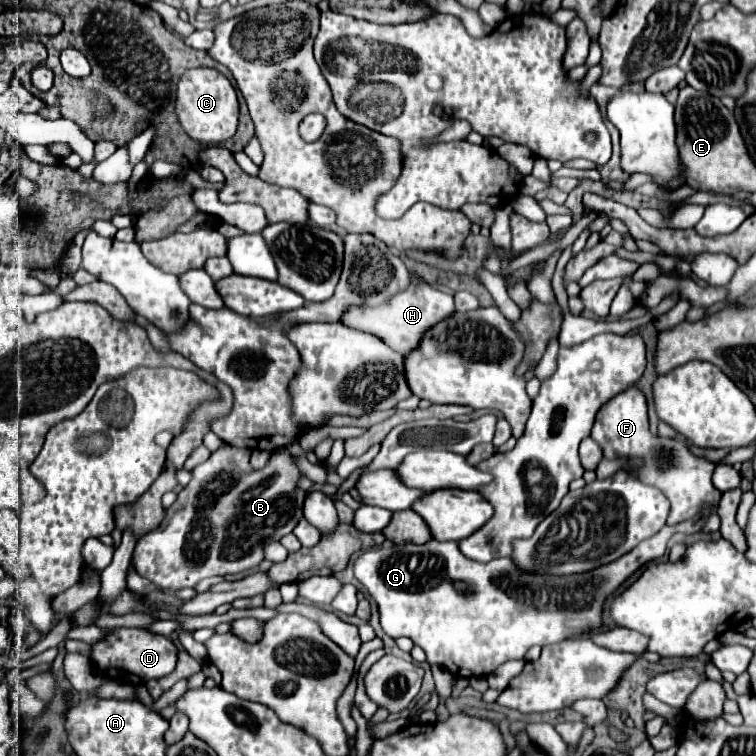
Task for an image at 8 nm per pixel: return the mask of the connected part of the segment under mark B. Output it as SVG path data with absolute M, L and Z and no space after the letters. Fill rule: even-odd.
M225 445L211 453L207 461L191 469L191 475L193 477L189 485L185 485L183 491L177 495L175 505L171 509L165 509L163 525L159 523L159 527L145 533L137 541L133 553L133 565L137 573L149 579L159 589L165 591L181 591L187 587L195 589L195 585L201 579L253 569L263 561L265 547L291 533L295 525L303 519L303 503L307 491L297 485L303 473L297 467L295 457L285 447L277 449L269 463L263 469L255 471L249 463L245 449Z

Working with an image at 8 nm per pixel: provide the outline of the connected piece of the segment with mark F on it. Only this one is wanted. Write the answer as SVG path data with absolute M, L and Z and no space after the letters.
M635 383L629 385L625 391L617 393L599 409L591 437L601 445L603 455L607 459L615 459L615 457L643 457L645 459L645 467L635 473L641 477L641 481L659 487L671 501L671 515L669 515L667 525L677 525L681 521L695 517L705 501L717 503L721 499L721 491L715 489L715 485L711 483L715 463L695 457L687 449L687 443L683 437L659 439L651 435L649 417L647 417L647 399L645 399L645 393Z

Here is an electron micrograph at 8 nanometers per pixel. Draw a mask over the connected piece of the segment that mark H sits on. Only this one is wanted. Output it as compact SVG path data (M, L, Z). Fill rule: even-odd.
M419 285L419 287L407 287L403 293L391 297L387 303L379 305L379 307L357 307L357 309L349 309L343 317L343 323L367 333L373 333L377 337L381 337L387 345L391 345L395 351L409 355L413 349L417 349L417 345L421 345L421 337L437 323L441 323L443 319L449 319L455 313L455 301L451 293L439 291L431 285Z

